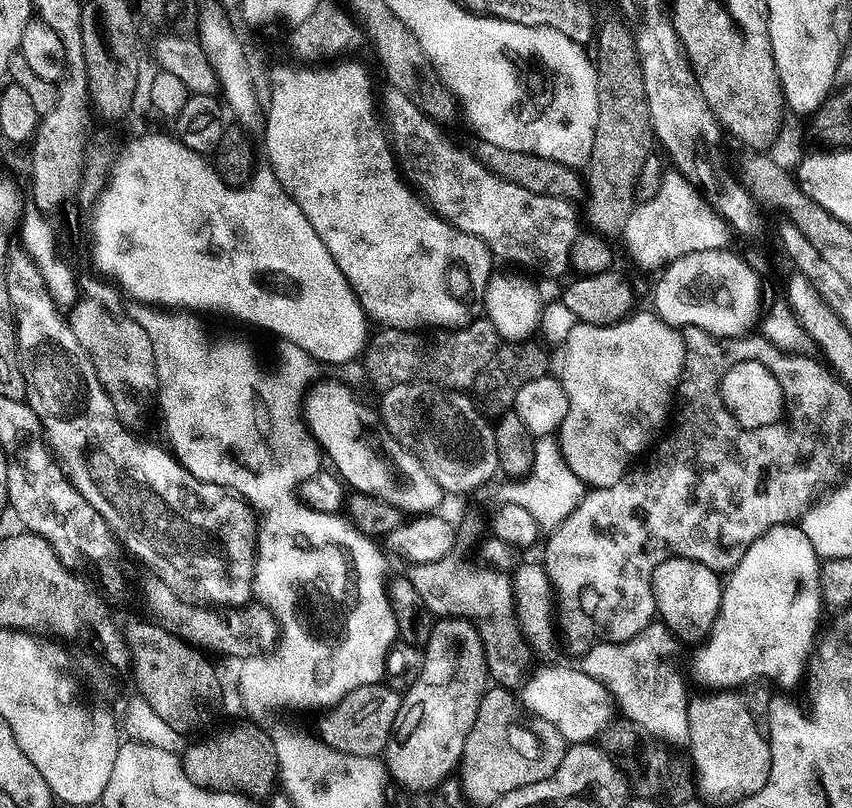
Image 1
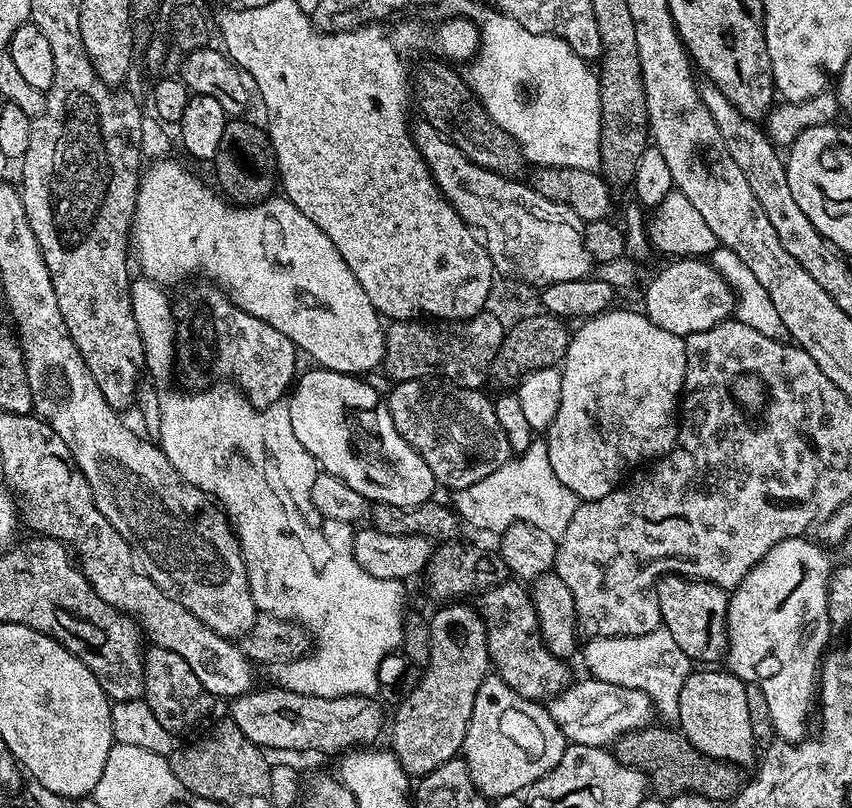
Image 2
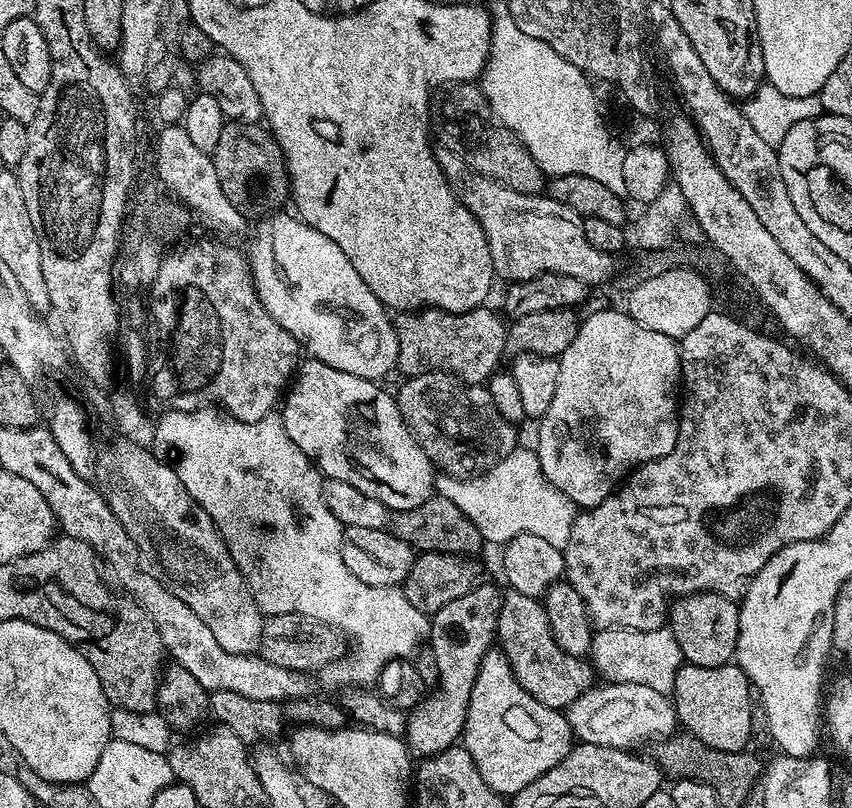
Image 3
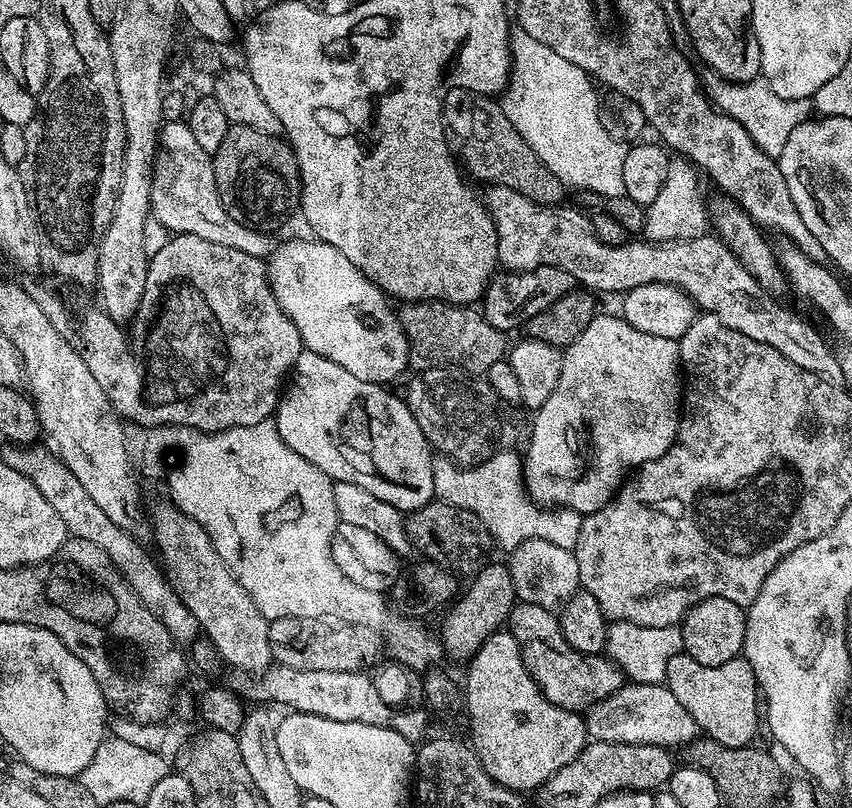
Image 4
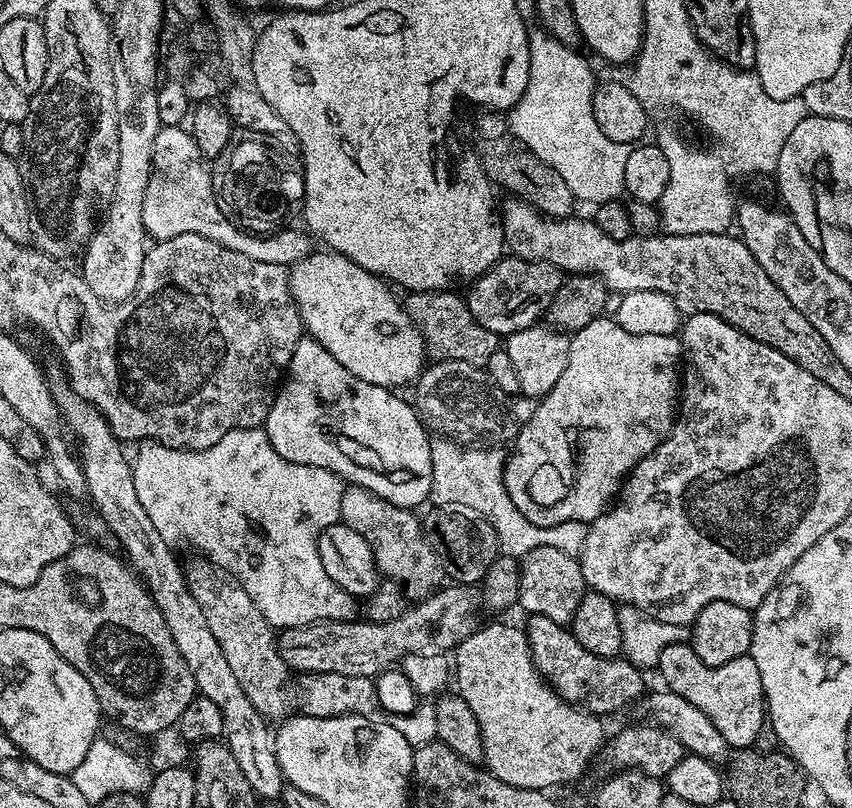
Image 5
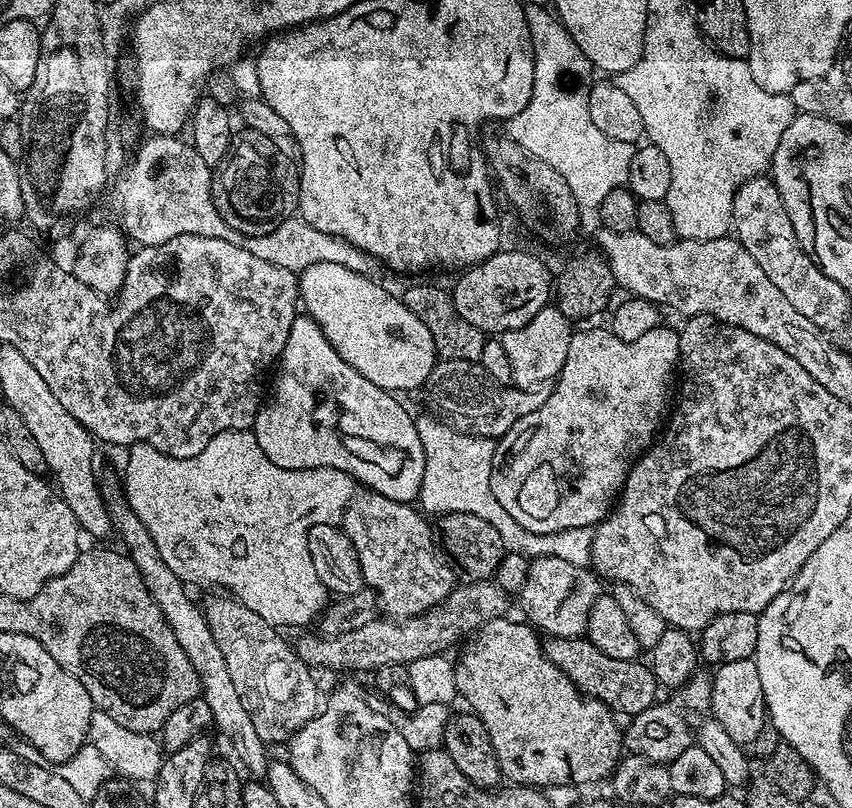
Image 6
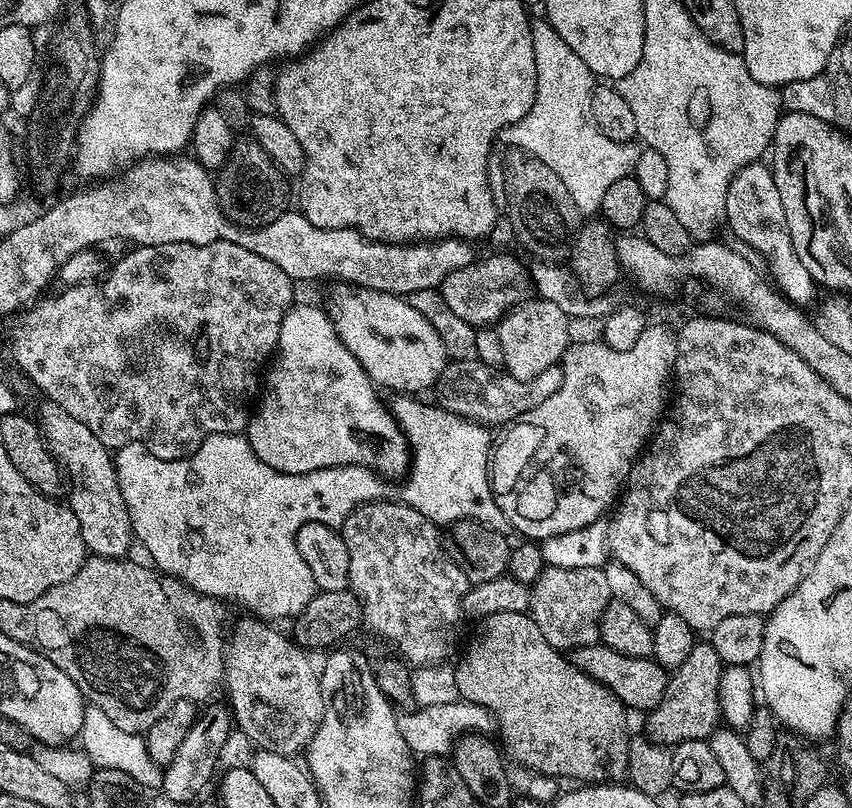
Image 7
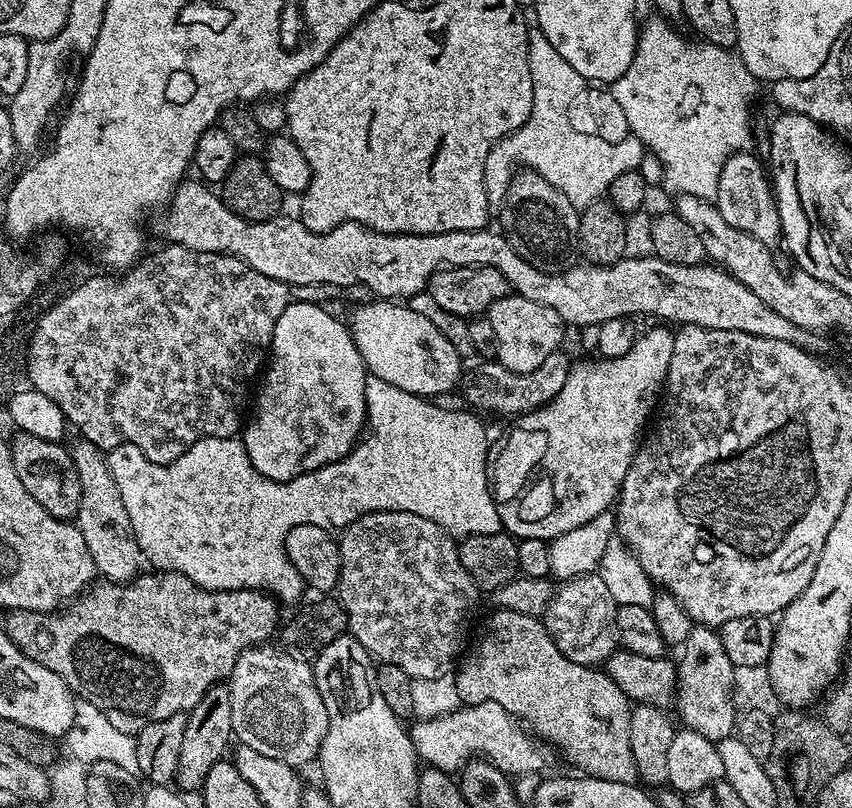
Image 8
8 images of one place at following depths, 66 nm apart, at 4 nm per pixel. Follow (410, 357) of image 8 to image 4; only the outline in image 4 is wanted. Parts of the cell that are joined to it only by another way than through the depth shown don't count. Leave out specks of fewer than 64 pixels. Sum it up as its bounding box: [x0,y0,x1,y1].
[267,238,409,385]

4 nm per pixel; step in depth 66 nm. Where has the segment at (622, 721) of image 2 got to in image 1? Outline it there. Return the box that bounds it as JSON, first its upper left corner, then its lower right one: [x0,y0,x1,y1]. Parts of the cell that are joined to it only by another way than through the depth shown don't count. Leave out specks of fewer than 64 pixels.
[518,662,618,745]

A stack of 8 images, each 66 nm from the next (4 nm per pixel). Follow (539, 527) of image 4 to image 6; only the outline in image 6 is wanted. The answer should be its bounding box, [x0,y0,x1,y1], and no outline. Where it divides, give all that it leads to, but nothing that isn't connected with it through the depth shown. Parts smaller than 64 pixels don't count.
[416,416,595,568]

